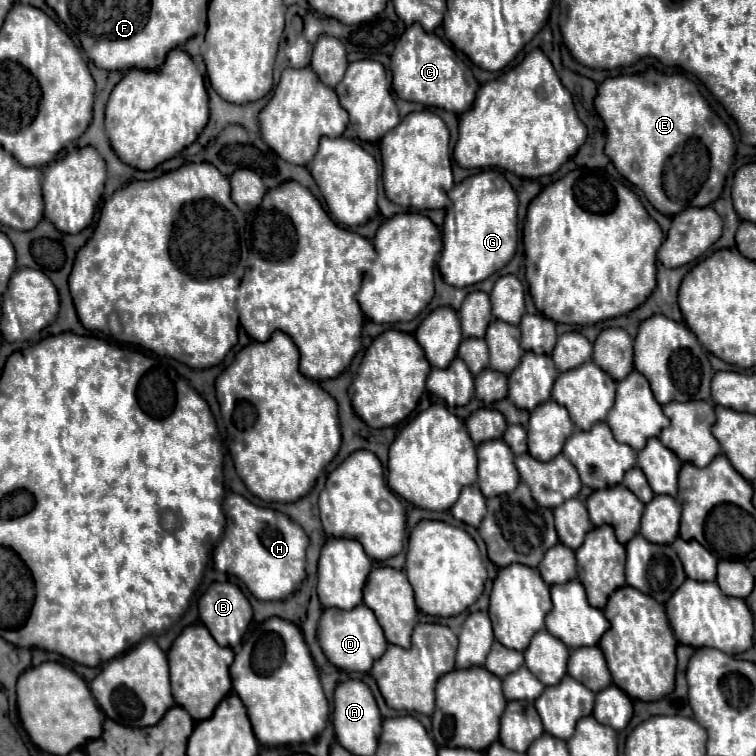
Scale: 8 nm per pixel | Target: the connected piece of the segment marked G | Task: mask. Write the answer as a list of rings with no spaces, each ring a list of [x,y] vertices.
[[[496,169],[466,177],[454,185],[448,197],[452,205],[446,210],[442,227],[443,248],[438,269],[448,285],[466,287],[488,279],[512,259],[518,243],[518,197]]]

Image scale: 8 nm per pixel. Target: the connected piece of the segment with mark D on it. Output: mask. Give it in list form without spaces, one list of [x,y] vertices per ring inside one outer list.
[[[364,603],[356,605],[356,609],[350,611],[324,609],[318,623],[318,641],[328,661],[344,671],[370,671],[376,657],[380,657],[388,645],[384,631],[376,621],[376,615]]]

